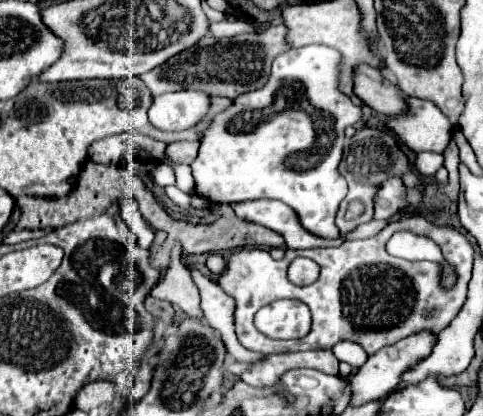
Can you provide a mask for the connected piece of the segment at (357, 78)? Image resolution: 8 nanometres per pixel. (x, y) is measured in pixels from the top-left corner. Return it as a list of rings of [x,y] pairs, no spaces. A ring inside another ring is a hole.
[[[358,67],[354,75],[354,93],[376,113],[396,117],[408,111],[408,103],[404,101],[398,87],[384,79],[380,71],[372,67]]]

